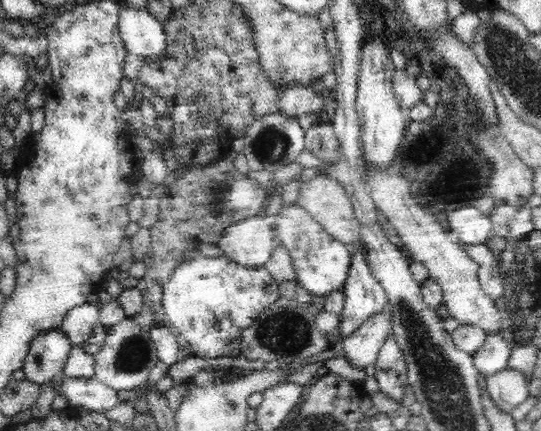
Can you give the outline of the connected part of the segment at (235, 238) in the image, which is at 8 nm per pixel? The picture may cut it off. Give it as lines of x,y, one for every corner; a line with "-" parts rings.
260,214
233,223
223,231
219,249
231,262
256,270
270,259
274,248
273,216

